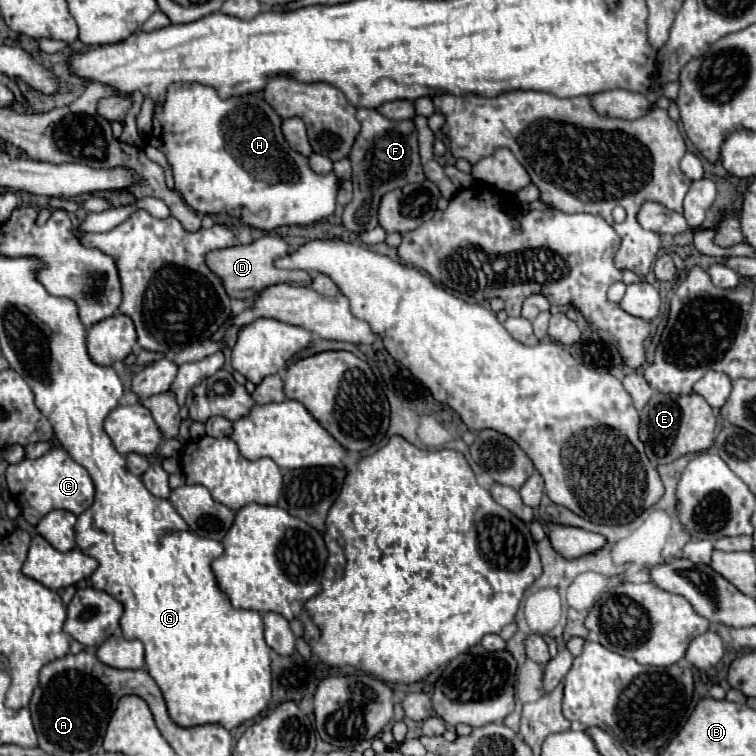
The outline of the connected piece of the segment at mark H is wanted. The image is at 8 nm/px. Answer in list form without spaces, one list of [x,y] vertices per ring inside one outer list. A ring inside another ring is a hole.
[[[172,83],[168,87],[168,93],[166,93],[166,99],[162,103],[158,103],[156,111],[154,111],[154,117],[152,117],[152,123],[160,127],[160,145],[158,149],[166,155],[170,167],[172,167],[172,175],[174,175],[174,183],[176,183],[176,191],[184,197],[184,201],[194,209],[198,211],[200,215],[218,215],[218,213],[228,213],[232,217],[238,217],[242,223],[250,225],[250,227],[256,227],[256,229],[262,229],[262,231],[274,231],[278,227],[284,227],[284,225],[312,225],[312,223],[318,223],[326,217],[330,217],[336,209],[336,195],[338,195],[338,177],[336,173],[328,173],[328,175],[320,175],[316,171],[312,171],[308,167],[308,157],[304,155],[298,155],[298,151],[294,151],[284,135],[282,135],[282,117],[262,99],[260,93],[250,93],[250,95],[240,95],[240,97],[228,97],[228,99],[222,99],[212,87],[208,85],[200,85],[200,83]],[[266,179],[278,179],[280,185],[274,185],[274,187],[256,187],[256,185],[262,185],[258,181],[266,181]],[[286,179],[296,179],[296,185],[290,185],[290,183],[284,183]],[[260,209],[266,209],[262,215],[258,215]]]

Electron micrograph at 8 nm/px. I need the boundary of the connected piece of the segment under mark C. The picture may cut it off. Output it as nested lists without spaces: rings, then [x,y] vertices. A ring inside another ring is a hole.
[[[52,447],[40,459],[22,459],[16,465],[8,465],[6,481],[12,499],[18,503],[24,519],[30,525],[36,525],[52,509],[66,509],[74,515],[80,515],[94,501],[94,483],[88,471],[78,465],[62,447]]]

